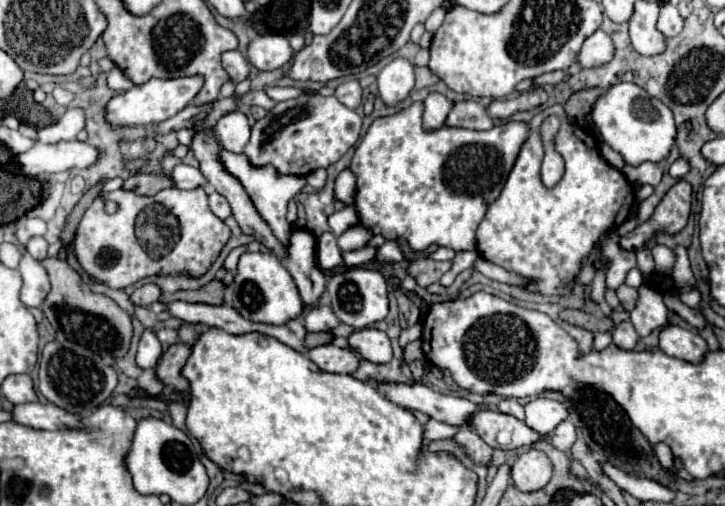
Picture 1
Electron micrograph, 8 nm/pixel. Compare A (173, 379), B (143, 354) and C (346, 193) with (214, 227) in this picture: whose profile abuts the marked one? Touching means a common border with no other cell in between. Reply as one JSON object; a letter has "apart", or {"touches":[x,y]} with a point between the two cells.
{"A":"apart","B":"apart","C":"apart"}

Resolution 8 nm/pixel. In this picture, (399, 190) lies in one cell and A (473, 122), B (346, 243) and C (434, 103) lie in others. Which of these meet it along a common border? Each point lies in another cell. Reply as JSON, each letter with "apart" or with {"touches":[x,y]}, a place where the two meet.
{"A":{"touches":[470,129]},"B":{"touches":[367,227]},"C":{"touches":[422,124]}}

